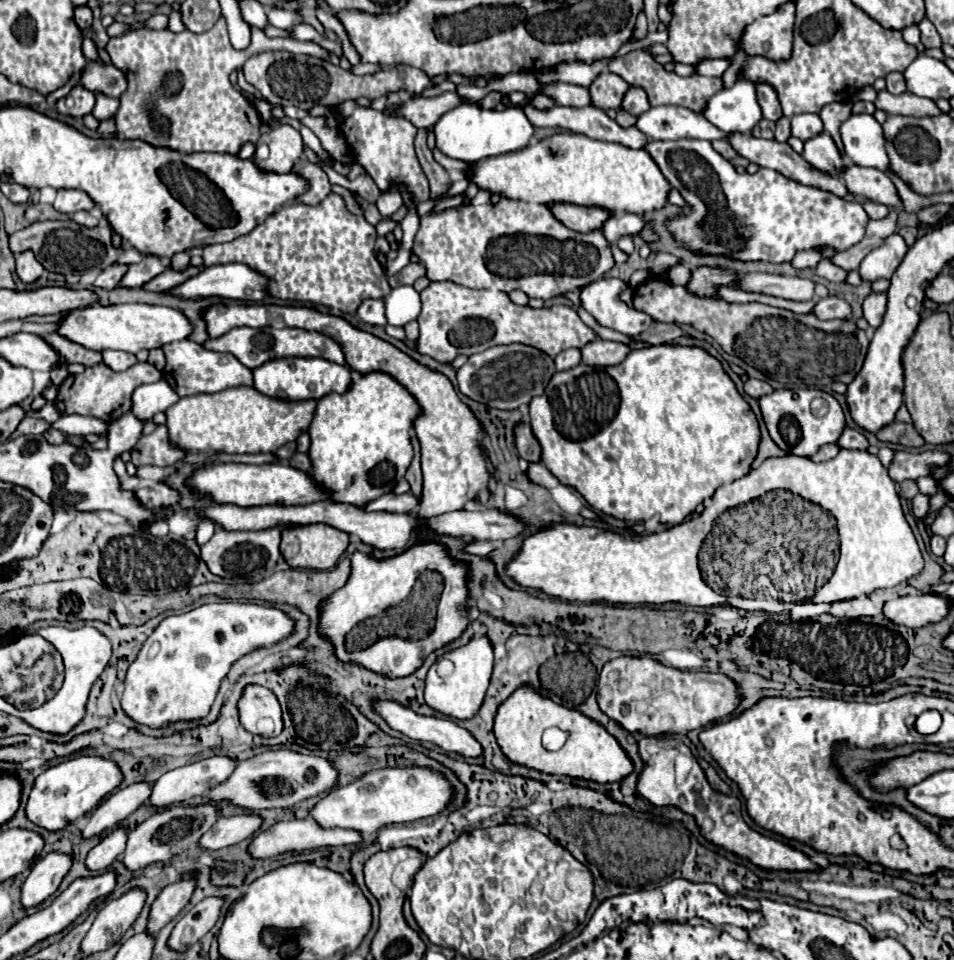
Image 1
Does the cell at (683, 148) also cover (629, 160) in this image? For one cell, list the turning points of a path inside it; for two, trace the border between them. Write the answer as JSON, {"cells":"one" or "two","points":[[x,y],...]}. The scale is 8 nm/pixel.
{"cells":"two","points":[[645,149],[654,160],[654,163],[660,168],[662,175],[668,180],[671,188]]}

